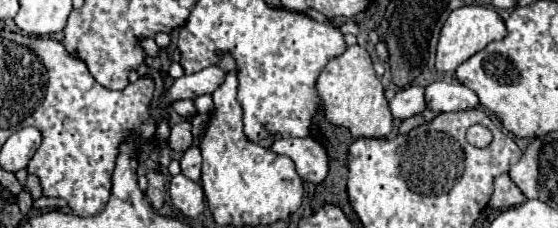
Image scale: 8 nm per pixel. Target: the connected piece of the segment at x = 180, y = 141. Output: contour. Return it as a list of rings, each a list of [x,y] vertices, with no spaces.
[[[180,122],[172,126],[172,132],[168,138],[168,143],[176,152],[184,152],[192,146],[192,132],[190,132],[190,122]]]

